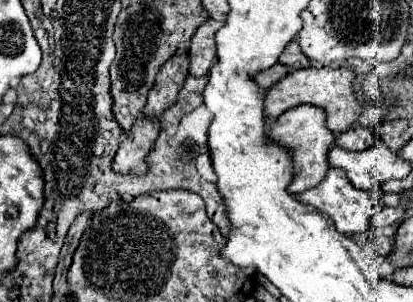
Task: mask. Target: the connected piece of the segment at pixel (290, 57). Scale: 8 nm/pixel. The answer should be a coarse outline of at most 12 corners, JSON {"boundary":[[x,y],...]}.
{"boundary":[[290,41],[280,55],[280,63],[302,69],[310,59],[302,53],[298,41]]}

